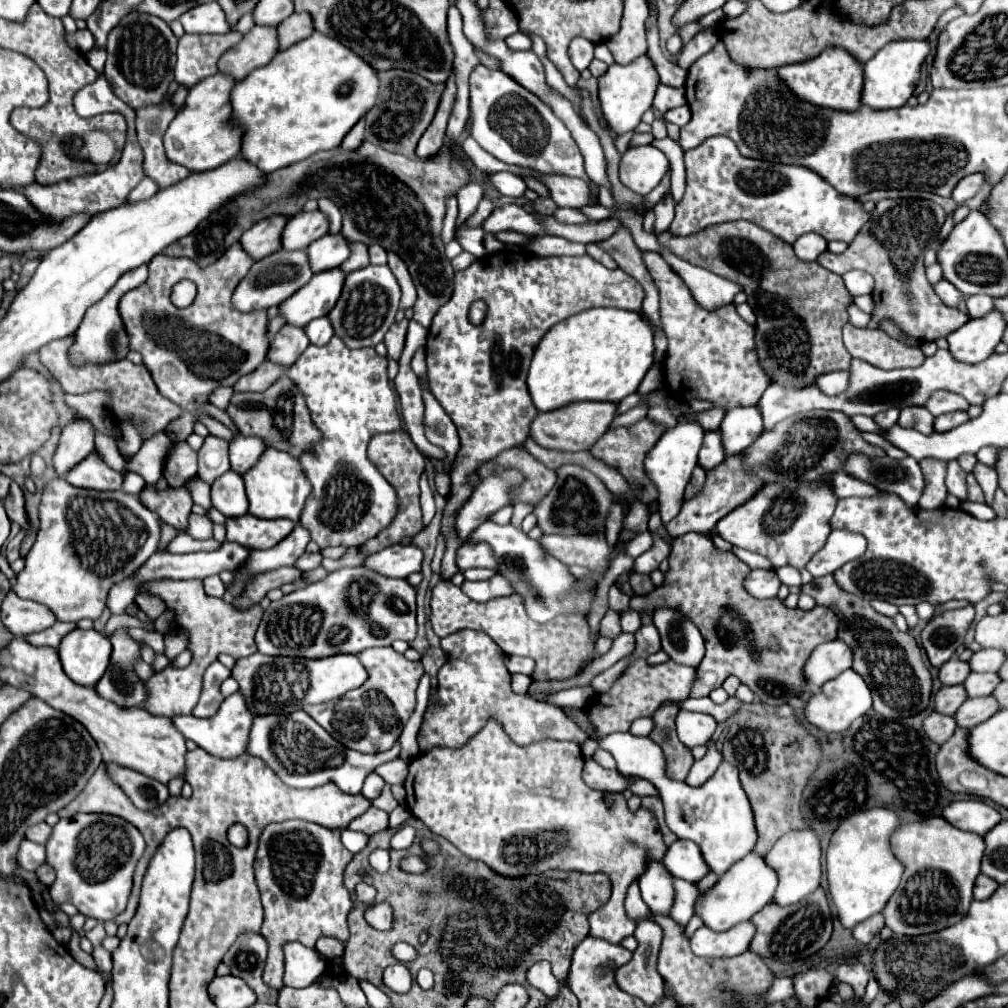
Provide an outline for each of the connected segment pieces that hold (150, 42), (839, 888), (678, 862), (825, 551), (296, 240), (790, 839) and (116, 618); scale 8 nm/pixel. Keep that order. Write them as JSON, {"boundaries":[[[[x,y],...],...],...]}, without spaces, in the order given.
{"boundaries":[[[[129,12],[125,18],[121,18],[119,26],[107,40],[107,62],[103,70],[115,96],[119,96],[133,110],[161,102],[167,94],[169,84],[173,82],[175,48],[177,38],[171,32],[169,24],[161,18],[141,12]]],[[[869,808],[845,818],[833,832],[827,848],[827,880],[839,920],[845,928],[853,928],[855,924],[881,912],[887,900],[899,888],[905,868],[889,846],[889,838],[897,826],[899,818],[893,810]]],[[[677,840],[675,844],[671,844],[665,858],[663,858],[663,866],[673,876],[683,878],[693,884],[711,872],[707,862],[703,860],[699,846],[691,840]]],[[[831,530],[825,546],[809,560],[807,570],[813,578],[833,574],[843,564],[859,558],[865,550],[865,538],[847,530]]],[[[321,210],[301,212],[301,214],[295,214],[285,226],[281,246],[285,250],[301,250],[301,248],[307,248],[313,240],[325,236],[327,232],[329,232],[327,214],[323,214]]],[[[807,828],[807,830],[791,830],[787,834],[783,834],[775,846],[767,852],[765,856],[767,864],[773,866],[773,870],[777,870],[779,876],[779,886],[775,892],[775,902],[779,902],[781,906],[789,906],[791,902],[799,902],[803,900],[807,894],[811,894],[811,890],[815,890],[819,886],[821,880],[821,844],[817,834]]],[[[121,614],[121,615],[111,615],[111,617],[109,618],[109,620],[105,625],[105,633],[106,635],[110,635],[115,630],[122,627],[142,628],[149,632],[155,631],[155,626],[153,623],[145,624],[142,621],[140,621],[138,618],[131,617],[127,614]]]]}

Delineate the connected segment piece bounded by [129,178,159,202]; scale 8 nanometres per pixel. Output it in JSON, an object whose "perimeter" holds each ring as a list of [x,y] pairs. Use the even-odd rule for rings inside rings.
{"perimeter":[[[145,178],[131,194],[129,194],[129,202],[133,202],[133,200],[143,200],[143,198],[151,198],[155,192],[159,190],[159,184],[155,182],[155,180],[151,180],[151,178]]]}

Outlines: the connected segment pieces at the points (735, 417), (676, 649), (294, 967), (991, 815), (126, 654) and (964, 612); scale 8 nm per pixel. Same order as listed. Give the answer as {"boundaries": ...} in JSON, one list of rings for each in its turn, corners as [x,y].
{"boundaries":[[[[759,406],[731,408],[721,422],[721,430],[725,456],[739,454],[739,450],[745,450],[763,432],[763,416]]],[[[659,610],[653,616],[653,624],[661,634],[663,650],[673,662],[691,668],[699,666],[705,654],[705,644],[699,630],[687,622],[687,618],[673,610]]],[[[291,942],[285,946],[285,966],[283,984],[305,988],[326,971],[326,960],[316,950]]],[[[979,798],[951,802],[951,806],[943,810],[943,818],[947,818],[947,822],[951,822],[953,826],[971,830],[975,834],[987,834],[1001,822],[1001,814]]],[[[117,630],[111,636],[113,654],[107,672],[95,686],[101,698],[113,700],[119,706],[141,706],[145,700],[145,686],[133,672],[133,662],[139,658],[137,640],[125,630]]],[[[965,606],[957,610],[945,610],[927,622],[921,630],[921,644],[933,666],[941,666],[957,652],[963,644],[965,634],[975,618],[975,608]]]]}

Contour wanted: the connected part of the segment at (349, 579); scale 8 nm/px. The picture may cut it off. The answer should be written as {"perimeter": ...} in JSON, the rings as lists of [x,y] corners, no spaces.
{"perimeter":[[[367,566],[341,568],[329,572],[323,580],[307,584],[277,602],[271,602],[259,624],[255,642],[261,654],[267,656],[303,656],[323,658],[327,654],[359,654],[373,646],[391,646],[395,640],[411,642],[417,634],[415,622],[415,588],[407,580],[387,578]]]}

